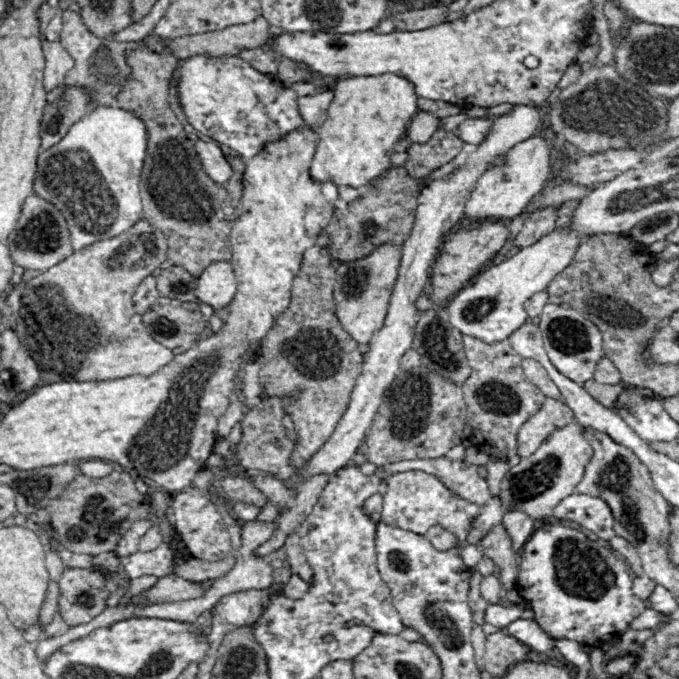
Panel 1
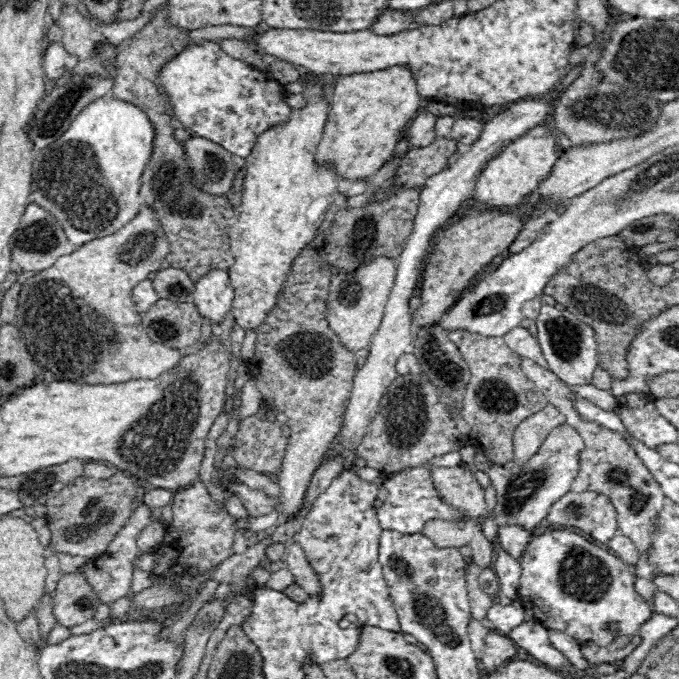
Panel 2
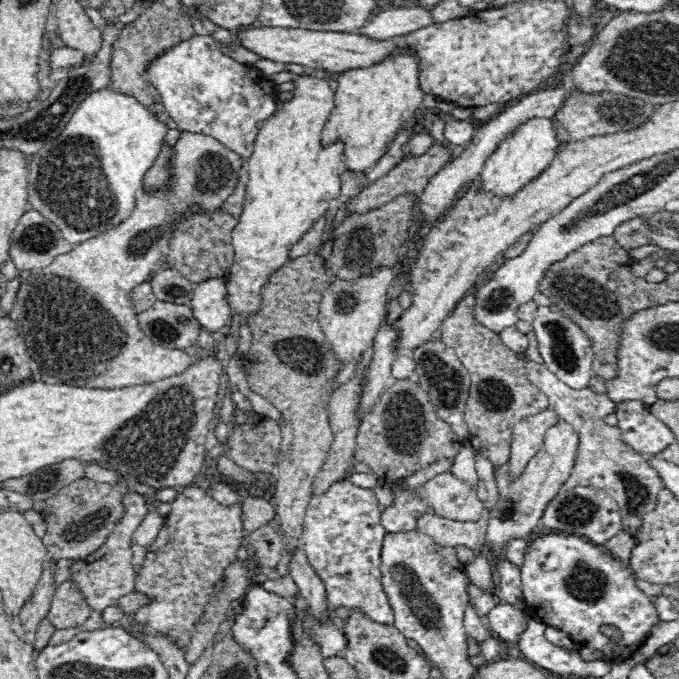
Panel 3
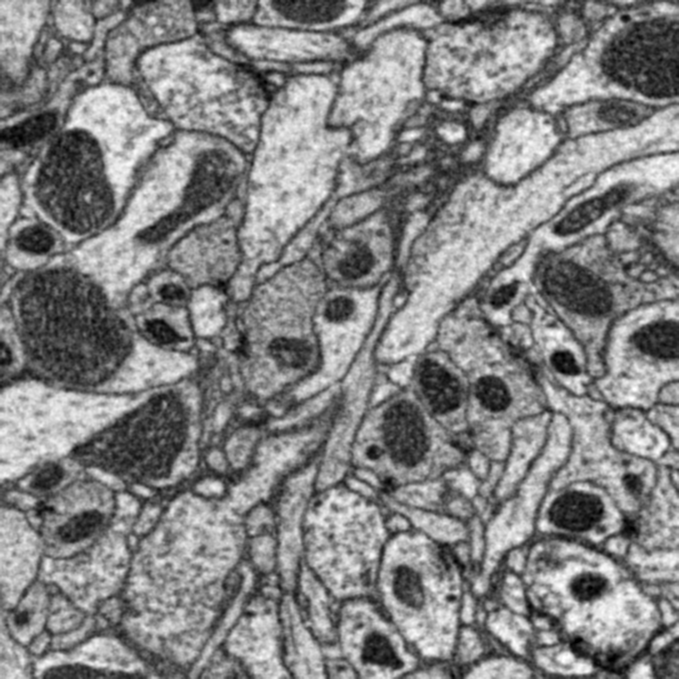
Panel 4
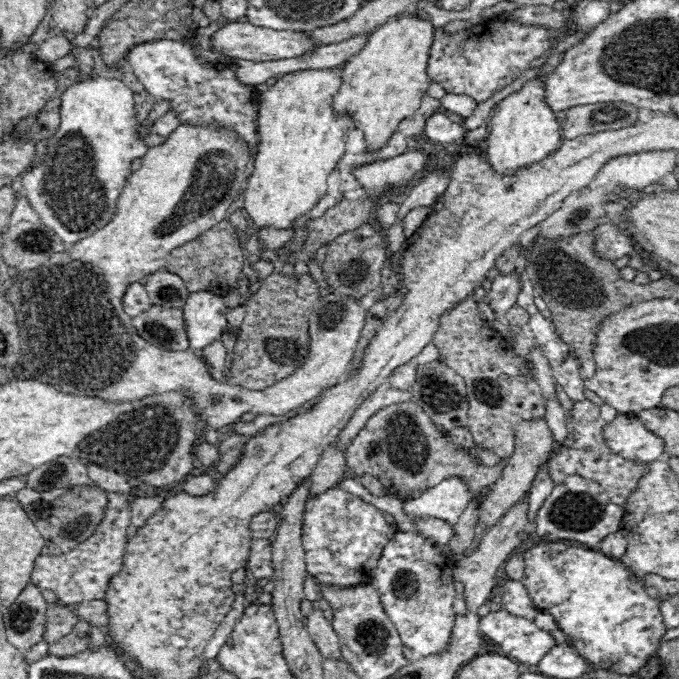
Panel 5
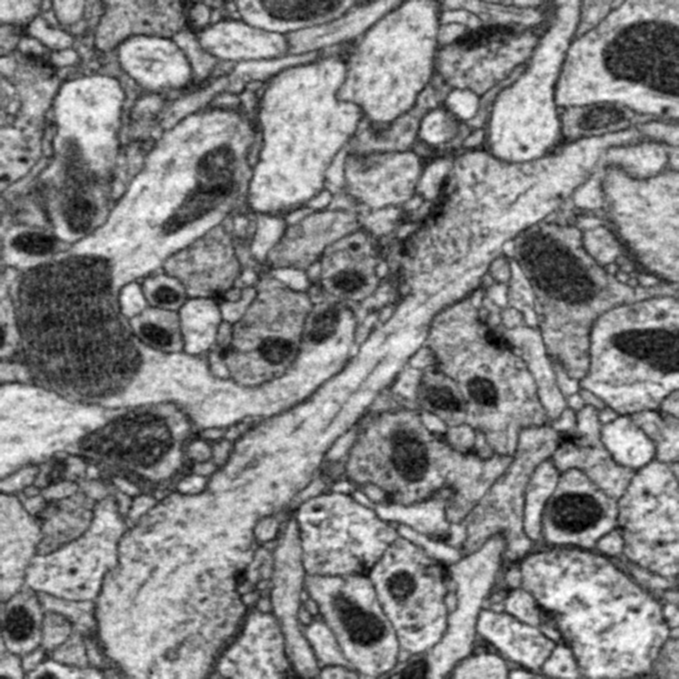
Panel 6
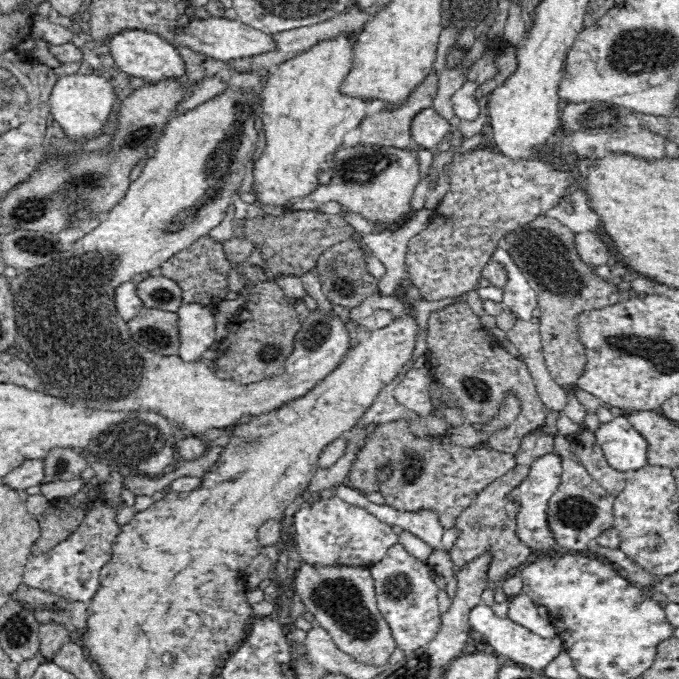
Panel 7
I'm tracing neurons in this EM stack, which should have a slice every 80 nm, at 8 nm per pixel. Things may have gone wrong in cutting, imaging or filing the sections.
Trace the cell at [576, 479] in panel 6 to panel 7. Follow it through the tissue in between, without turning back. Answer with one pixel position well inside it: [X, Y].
[581, 510]

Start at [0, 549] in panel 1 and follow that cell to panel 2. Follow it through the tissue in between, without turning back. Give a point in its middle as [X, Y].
[11, 564]

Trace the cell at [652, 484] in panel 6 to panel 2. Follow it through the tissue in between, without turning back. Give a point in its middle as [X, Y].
[672, 550]

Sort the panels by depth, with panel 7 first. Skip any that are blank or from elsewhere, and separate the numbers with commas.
7, 6, 5, 4, 3, 2, 1

